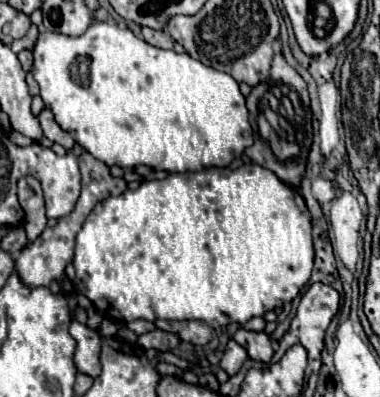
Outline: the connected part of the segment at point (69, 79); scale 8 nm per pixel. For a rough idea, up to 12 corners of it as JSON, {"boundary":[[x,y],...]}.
{"boundary":[[95,20],[33,76],[107,166],[223,168],[253,142],[233,76]]}

